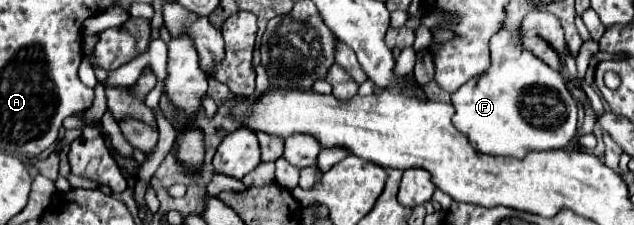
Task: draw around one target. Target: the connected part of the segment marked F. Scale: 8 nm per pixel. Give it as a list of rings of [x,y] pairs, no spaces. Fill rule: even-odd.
[[[498,31],[490,37],[490,69],[452,93],[456,129],[468,135],[476,151],[486,155],[522,159],[534,149],[562,149],[576,133],[578,103],[570,95],[562,75],[544,65],[530,51],[524,51],[518,45],[518,37],[520,31]]]

